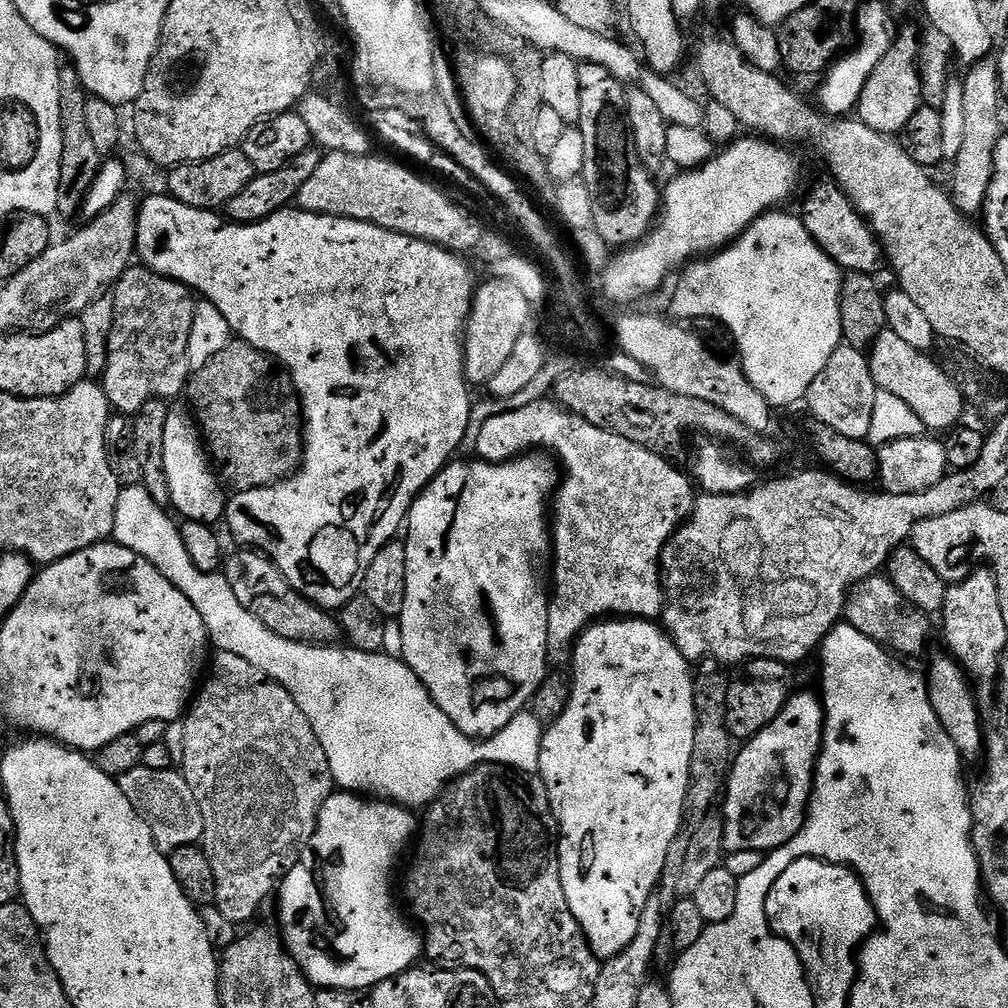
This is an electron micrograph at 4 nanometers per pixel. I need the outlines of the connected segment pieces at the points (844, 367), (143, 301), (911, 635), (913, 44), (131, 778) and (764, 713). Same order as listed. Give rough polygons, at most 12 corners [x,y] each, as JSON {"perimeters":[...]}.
{"perimeters":[[[841,343],[806,397],[811,419],[867,441],[876,383]],[[130,266],[110,292],[117,413],[187,389],[191,288]],[[884,574],[852,589],[847,623],[901,657],[928,644],[929,617]],[[904,32],[862,86],[858,118],[903,133],[922,107],[920,41]],[[141,766],[122,794],[161,852],[203,841],[200,804],[179,771]],[[749,660],[729,679],[726,726],[747,742],[793,695],[793,669]]]}

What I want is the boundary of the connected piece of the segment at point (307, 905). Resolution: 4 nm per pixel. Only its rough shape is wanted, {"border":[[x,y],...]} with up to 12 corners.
{"border":[[343,790],[278,888],[317,989],[371,990],[422,956],[392,897],[418,832]]}

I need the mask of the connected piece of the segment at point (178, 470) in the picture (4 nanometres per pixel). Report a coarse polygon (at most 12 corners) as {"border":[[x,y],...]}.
{"border":[[189,409],[166,414],[166,482],[184,520],[219,525],[225,485]]}

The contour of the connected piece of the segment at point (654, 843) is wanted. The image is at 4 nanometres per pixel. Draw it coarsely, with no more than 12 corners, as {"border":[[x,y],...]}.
{"border":[[605,618],[538,775],[566,902],[607,962],[686,815],[690,661]]}

